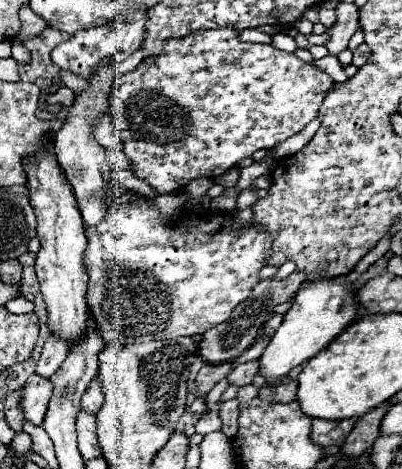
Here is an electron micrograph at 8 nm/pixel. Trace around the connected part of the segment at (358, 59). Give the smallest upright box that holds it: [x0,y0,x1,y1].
[353,42,371,66]

